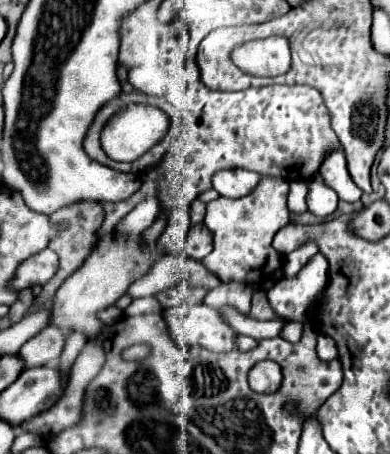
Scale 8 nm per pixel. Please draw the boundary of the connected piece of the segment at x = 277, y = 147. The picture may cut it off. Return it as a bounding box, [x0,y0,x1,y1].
[141,47,341,247]

